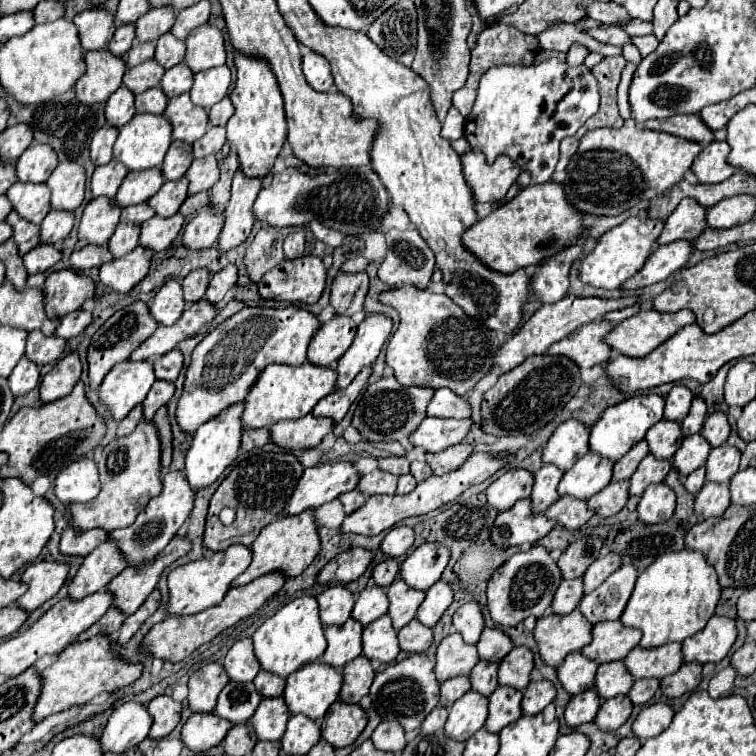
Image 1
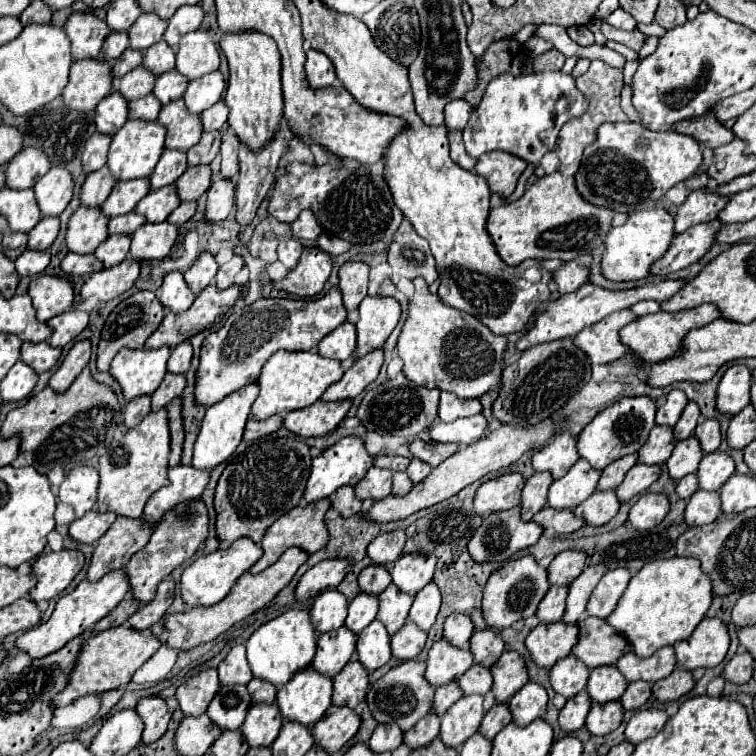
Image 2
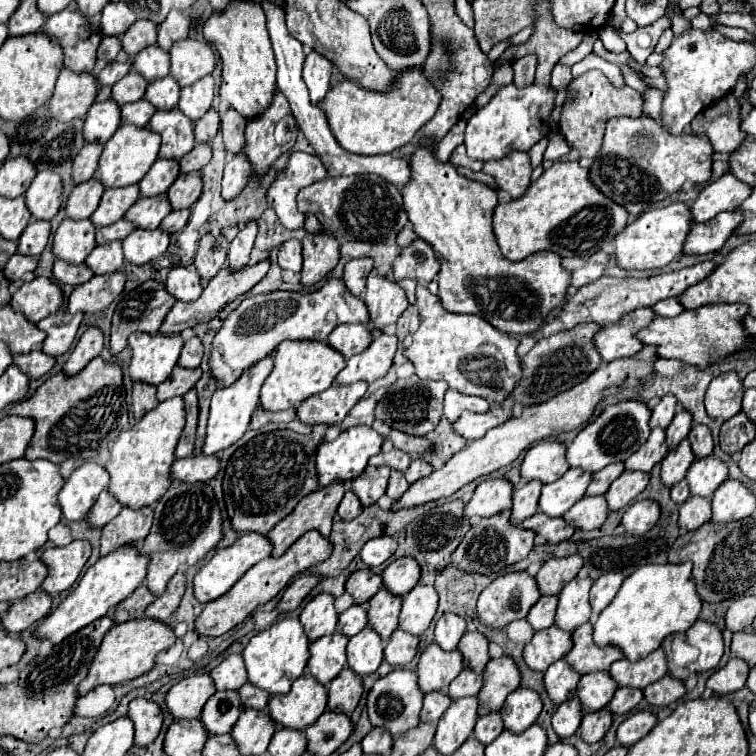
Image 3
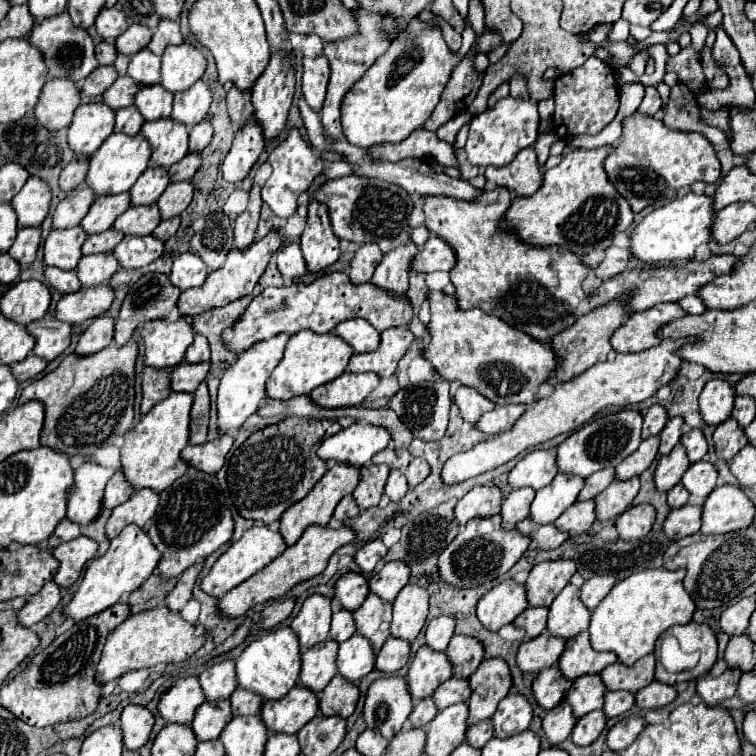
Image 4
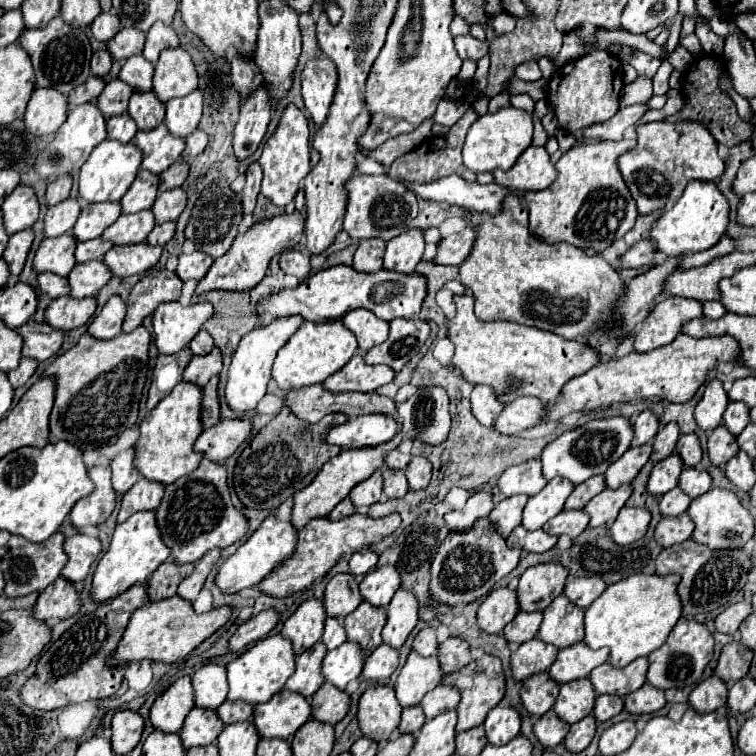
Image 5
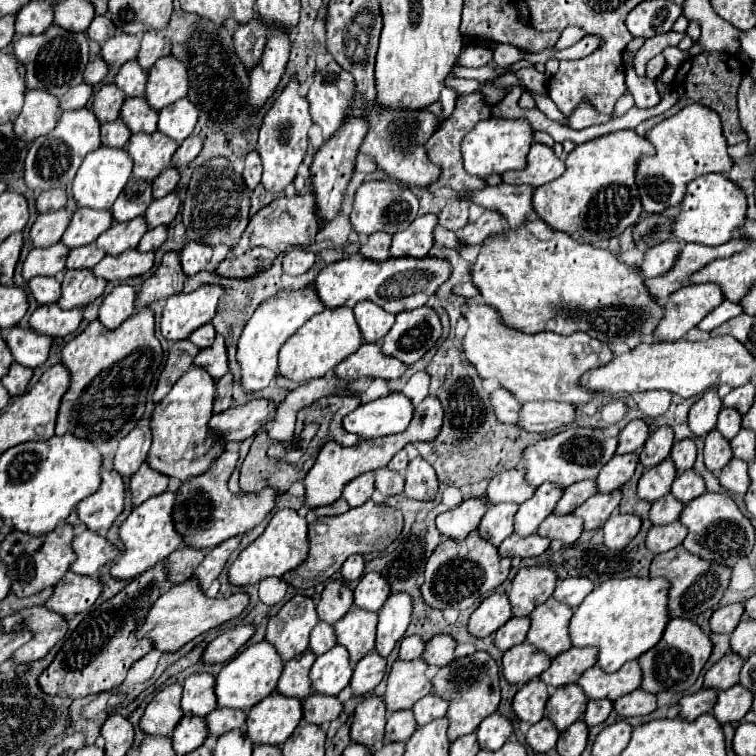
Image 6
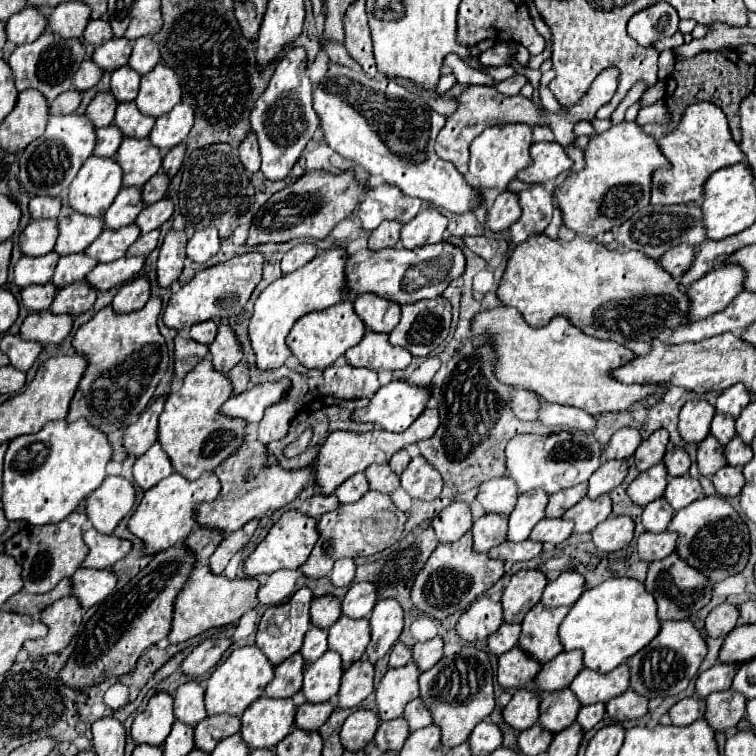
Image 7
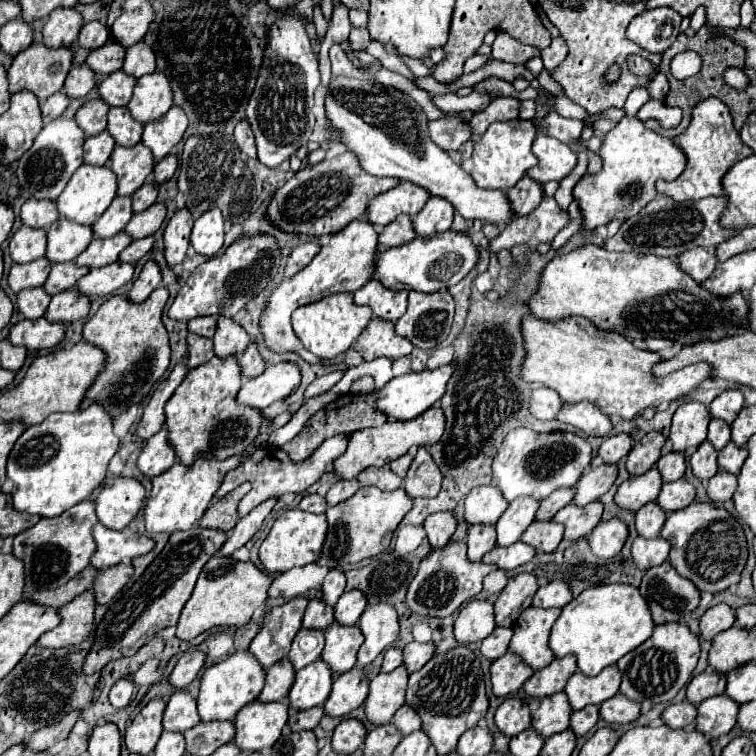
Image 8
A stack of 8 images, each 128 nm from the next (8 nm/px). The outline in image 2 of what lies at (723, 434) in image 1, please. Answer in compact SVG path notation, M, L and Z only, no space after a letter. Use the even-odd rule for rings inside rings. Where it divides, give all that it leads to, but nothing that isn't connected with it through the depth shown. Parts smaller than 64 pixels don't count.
M704 420L702 424L696 426L694 436L700 440L700 446L704 450L704 454L714 452L720 446L720 426L718 420Z

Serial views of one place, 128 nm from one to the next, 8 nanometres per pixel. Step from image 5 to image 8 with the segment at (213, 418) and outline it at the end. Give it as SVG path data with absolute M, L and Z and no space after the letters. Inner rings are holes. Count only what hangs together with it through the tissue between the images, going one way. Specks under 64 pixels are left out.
M252 340L248 344L248 348L244 350L244 354L240 356L240 366L242 366L242 374L244 376L260 376L264 370L266 370L266 360L262 358L260 350L258 350L258 344Z

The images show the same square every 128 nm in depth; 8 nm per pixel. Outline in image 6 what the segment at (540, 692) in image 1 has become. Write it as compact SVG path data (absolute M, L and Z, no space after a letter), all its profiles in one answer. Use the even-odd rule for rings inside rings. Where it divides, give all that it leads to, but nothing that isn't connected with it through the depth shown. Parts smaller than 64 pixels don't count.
M498 712L486 716L486 720L478 726L476 736L478 736L478 744L482 750L500 750L502 744L508 740L508 736L512 734L512 724L510 720L506 720L504 716L500 716Z

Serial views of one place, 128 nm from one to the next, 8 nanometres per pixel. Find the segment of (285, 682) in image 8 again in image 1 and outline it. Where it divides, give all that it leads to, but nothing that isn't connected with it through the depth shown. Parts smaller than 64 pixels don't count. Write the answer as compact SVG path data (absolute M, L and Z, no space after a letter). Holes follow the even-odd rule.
M348 620L342 626L330 626L326 628L326 640L328 640L328 648L322 656L322 662L342 670L344 664L348 664L350 660L358 658L362 654L362 644L360 644L360 636L362 636L362 624L356 620Z

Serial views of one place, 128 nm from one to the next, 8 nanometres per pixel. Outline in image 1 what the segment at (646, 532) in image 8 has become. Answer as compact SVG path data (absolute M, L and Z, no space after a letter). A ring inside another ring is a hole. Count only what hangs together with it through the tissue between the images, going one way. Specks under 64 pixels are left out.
M698 468L698 470L694 470L690 476L686 476L684 478L684 488L686 488L686 492L690 492L690 494L696 494L702 486L704 486L704 468Z

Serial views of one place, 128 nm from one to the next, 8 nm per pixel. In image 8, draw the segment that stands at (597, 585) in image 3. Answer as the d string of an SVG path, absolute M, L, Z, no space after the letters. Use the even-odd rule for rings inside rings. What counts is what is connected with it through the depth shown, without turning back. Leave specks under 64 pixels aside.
M552 580L546 586L540 586L538 592L534 594L532 606L542 606L542 608L564 608L572 600L568 584L562 580Z

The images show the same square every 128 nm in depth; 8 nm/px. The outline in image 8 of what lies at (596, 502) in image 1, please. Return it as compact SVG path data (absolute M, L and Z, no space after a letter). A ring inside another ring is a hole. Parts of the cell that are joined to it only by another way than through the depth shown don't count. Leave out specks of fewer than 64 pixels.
M552 520L548 522L532 522L524 534L520 536L520 540L536 550L542 550L542 552L554 552L556 546L560 544L562 540L562 532L564 532L564 526L562 524L556 524Z

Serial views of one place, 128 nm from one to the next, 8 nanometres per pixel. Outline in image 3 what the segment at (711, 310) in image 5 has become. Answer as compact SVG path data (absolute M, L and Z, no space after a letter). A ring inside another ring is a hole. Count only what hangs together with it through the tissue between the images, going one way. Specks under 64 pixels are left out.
M666 298L666 300L660 300L652 306L652 310L656 310L658 316L678 316L684 312L684 306L680 304L678 298Z

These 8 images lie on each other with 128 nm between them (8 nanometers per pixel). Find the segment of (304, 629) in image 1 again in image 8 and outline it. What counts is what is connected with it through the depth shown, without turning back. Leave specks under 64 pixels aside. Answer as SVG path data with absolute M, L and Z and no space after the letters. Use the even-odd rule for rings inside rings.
M236 652L226 660L204 670L200 680L200 694L198 694L198 714L204 722L234 720L236 712L242 706L256 700L262 686L264 686L264 670L254 660L254 656L250 656L250 652Z

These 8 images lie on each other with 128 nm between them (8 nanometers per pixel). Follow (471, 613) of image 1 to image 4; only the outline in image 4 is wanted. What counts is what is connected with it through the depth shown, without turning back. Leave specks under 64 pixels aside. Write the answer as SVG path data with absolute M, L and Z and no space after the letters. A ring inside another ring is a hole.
M438 616L426 626L426 634L424 634L426 646L430 646L436 652L444 652L452 634L454 634L454 618Z

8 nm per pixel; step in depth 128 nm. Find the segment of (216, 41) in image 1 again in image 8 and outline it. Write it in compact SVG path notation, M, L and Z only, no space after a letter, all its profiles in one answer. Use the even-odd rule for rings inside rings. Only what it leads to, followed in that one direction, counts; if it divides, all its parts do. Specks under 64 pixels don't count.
M152 72L136 80L132 100L128 110L134 120L148 124L162 118L172 106L172 90L168 88L168 78L162 72Z

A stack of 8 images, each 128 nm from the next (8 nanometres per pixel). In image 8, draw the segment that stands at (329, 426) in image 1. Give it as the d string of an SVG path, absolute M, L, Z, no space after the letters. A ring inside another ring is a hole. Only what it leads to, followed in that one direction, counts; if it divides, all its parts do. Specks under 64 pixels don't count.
M372 318L362 336L356 340L354 350L364 356L364 360L374 360L386 356L390 360L398 360L412 352L412 342L404 340L394 332L394 322Z

